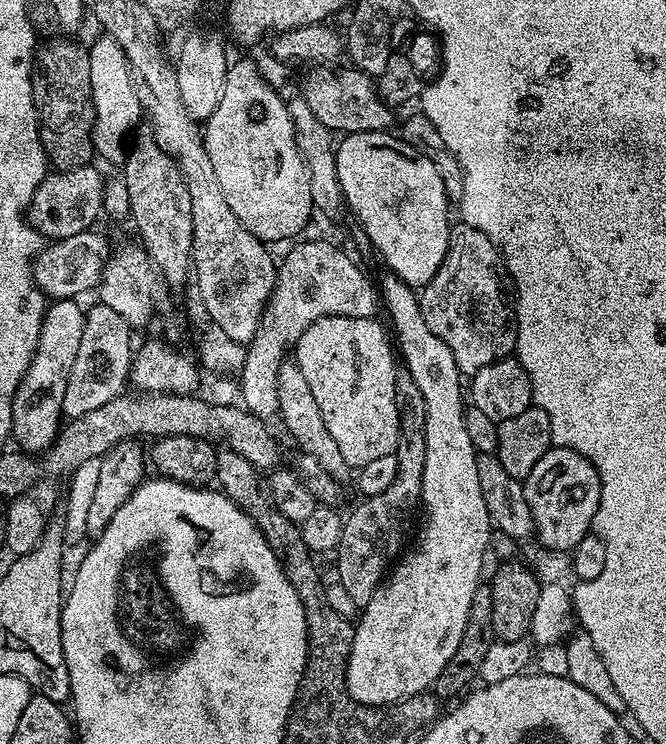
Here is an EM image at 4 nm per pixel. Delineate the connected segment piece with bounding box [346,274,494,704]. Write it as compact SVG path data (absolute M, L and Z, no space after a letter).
M394 274L387 275L378 282L383 305L385 302L388 306L396 326L394 344L402 360L404 355L408 363L406 371L425 399L426 466L421 494L424 525L416 536L416 545L403 553L402 559L391 569L374 598L363 605L355 621L356 633L348 659L346 686L359 704L397 704L401 698L416 696L435 685L446 662L454 658L458 642L462 642L462 630L470 614L470 602L482 584L480 571L484 568L484 551L489 551L494 535L492 519L488 517L486 501L478 486L478 453L474 442L470 442L470 433L466 431L466 392L460 389L460 367L454 362L454 354L450 354L450 346L446 346L446 342L442 342L442 338L438 338L438 334L432 333L430 326L426 326L417 289L411 288Z

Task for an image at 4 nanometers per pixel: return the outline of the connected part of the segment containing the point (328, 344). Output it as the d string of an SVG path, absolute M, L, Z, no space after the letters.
M345 316L318 318L318 322L311 324L294 345L294 362L302 370L302 378L306 378L306 386L310 386L314 402L318 402L318 410L322 410L326 430L330 430L342 458L346 458L352 470L359 470L366 466L366 462L393 455L400 440L400 410L396 400L397 357L389 333L388 336L384 333L378 321L376 318L367 320Z

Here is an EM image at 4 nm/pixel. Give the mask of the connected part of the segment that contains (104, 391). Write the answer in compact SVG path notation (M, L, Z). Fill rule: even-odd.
M99 302L93 304L93 308L89 307L84 313L82 343L78 345L74 370L66 382L66 394L62 398L64 416L68 418L90 414L90 410L98 410L98 406L103 406L121 395L130 380L134 355L133 329L129 328L126 318L122 318L122 314L117 311L110 310L110 306Z

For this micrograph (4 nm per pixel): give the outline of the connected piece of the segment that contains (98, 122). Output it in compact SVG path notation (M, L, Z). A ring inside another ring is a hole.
M100 34L100 37L90 44L88 57L90 90L96 115L92 127L92 147L97 157L105 156L110 163L120 166L124 162L126 145L137 131L136 123L141 123L142 120L138 94L134 94L134 82L130 82L130 66L126 62L126 54L122 54L122 46L118 46L118 42L114 42L114 38L107 34Z

